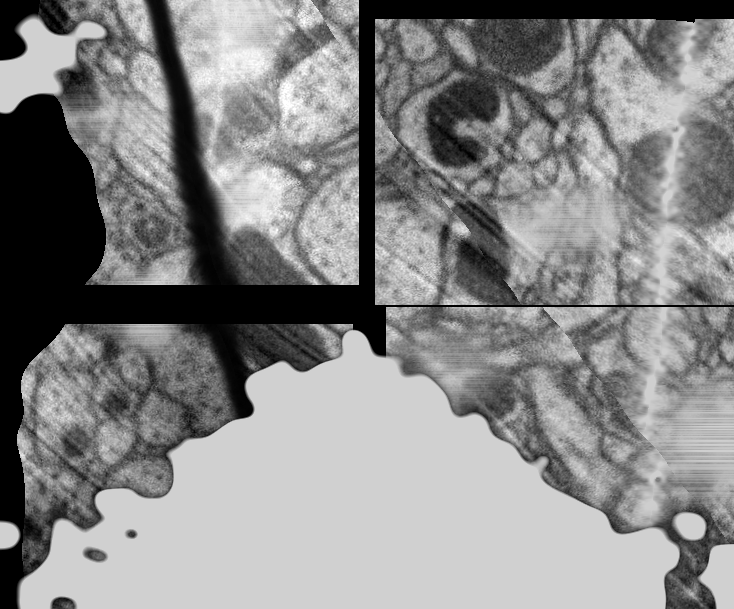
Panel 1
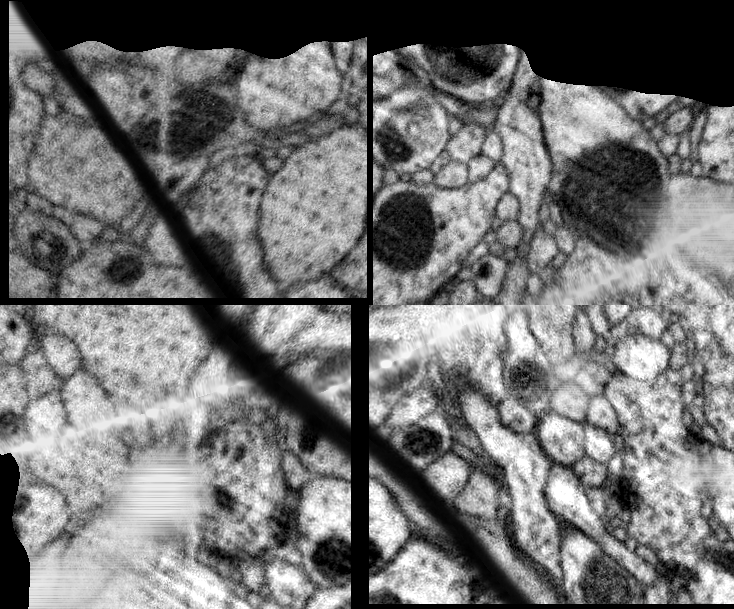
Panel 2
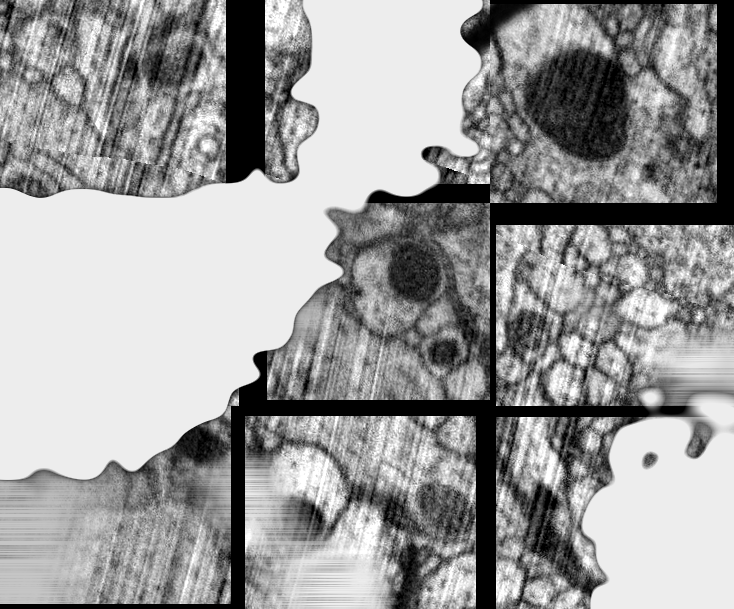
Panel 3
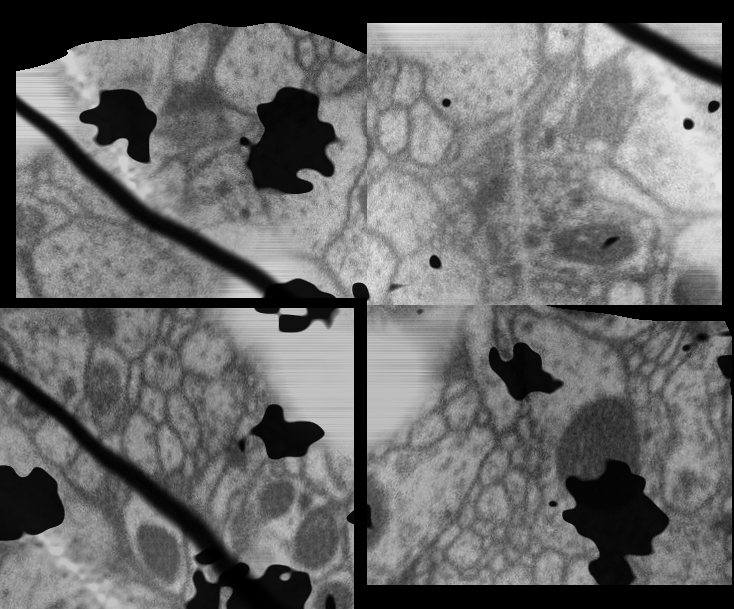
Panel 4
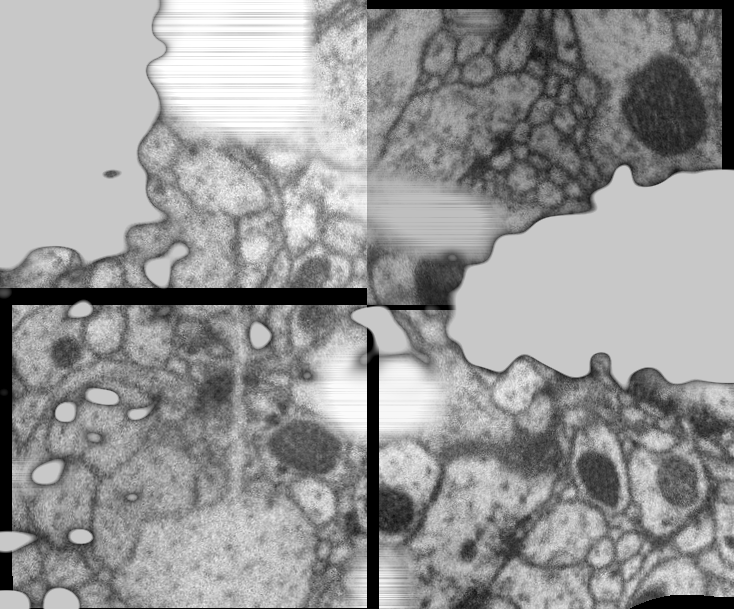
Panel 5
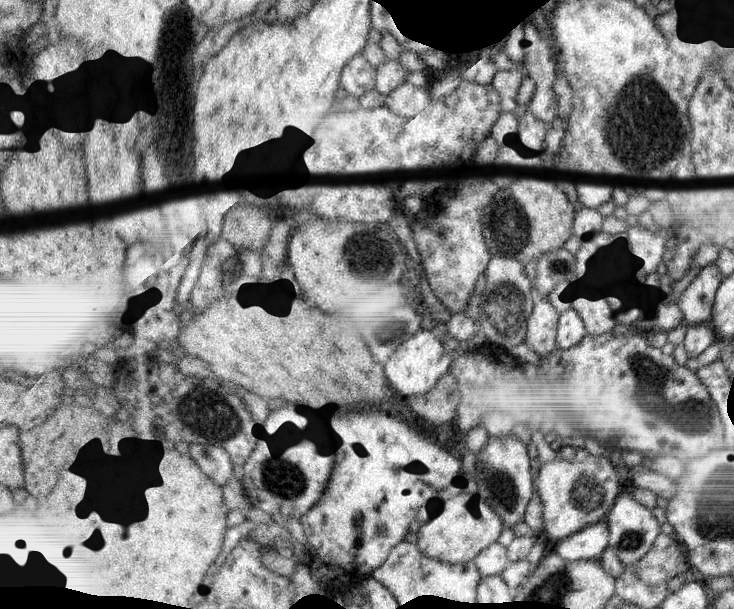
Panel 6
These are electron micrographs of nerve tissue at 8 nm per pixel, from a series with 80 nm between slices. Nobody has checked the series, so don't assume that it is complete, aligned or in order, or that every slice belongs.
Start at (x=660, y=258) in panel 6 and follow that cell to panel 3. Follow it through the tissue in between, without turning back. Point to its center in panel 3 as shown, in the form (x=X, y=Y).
(x=632, y=270)

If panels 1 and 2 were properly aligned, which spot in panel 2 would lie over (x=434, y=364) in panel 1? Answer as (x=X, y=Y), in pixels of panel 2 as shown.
(x=285, y=358)

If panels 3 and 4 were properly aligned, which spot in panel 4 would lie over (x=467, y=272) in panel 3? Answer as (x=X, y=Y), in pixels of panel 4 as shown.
(x=35, y=359)

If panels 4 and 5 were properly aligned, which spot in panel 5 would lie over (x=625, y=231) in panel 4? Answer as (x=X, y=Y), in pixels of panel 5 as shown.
(x=319, y=442)

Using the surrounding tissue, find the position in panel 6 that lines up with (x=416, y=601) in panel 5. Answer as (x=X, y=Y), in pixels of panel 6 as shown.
(x=308, y=572)

